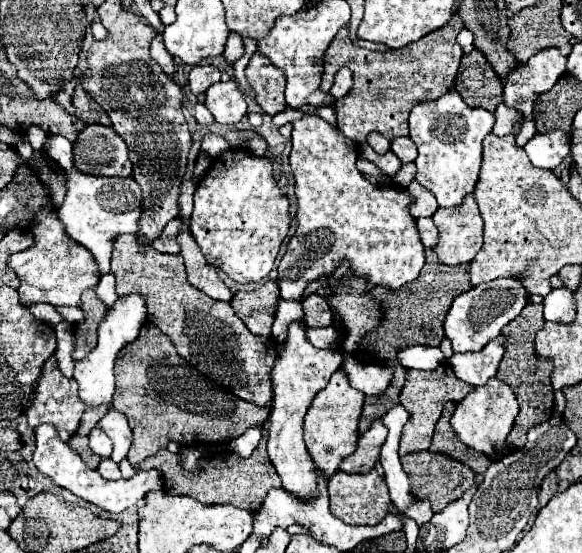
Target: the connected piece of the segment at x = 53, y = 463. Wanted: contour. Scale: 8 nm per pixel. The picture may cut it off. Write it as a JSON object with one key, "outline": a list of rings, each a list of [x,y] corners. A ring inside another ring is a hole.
{"outline":[[[43,423],[35,429],[35,435],[37,435],[37,449],[35,449],[35,455],[33,455],[33,463],[35,467],[47,475],[53,483],[69,489],[71,493],[75,493],[77,497],[85,499],[85,501],[91,501],[99,507],[103,507],[105,511],[109,513],[121,513],[123,509],[135,505],[139,499],[143,499],[149,491],[155,491],[155,489],[163,489],[163,479],[161,479],[161,473],[159,471],[137,471],[137,475],[129,481],[125,479],[119,479],[119,481],[105,481],[97,471],[89,469],[87,463],[77,455],[77,451],[73,451],[69,447],[69,443],[61,441],[59,435],[57,435],[57,429],[55,425],[51,423]]]}

